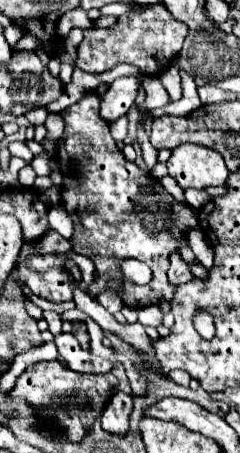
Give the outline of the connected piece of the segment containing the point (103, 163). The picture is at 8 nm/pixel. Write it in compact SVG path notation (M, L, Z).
M87 91L75 105L59 113L65 121L65 133L57 141L55 161L63 173L61 203L73 219L75 233L71 237L73 251L93 259L99 277L87 287L91 297L103 293L103 281L123 281L119 261L125 257L147 263L153 271L153 279L145 287L123 281L121 297L127 307L157 305L161 299L171 301L175 287L167 281L169 253L177 249L177 241L191 227L199 227L197 211L191 207L177 207L171 195L159 181L153 181L149 173L127 161L115 139L111 137L109 123L99 115L99 95Z

